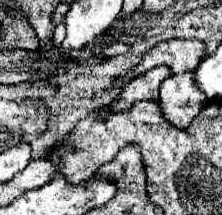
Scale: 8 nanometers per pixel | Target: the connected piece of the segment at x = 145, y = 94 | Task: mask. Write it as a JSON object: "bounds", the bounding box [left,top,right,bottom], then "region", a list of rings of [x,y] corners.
{"bounds":[109,66,171,114],"region":[[[155,66],[147,74],[141,74],[133,78],[119,94],[117,98],[109,104],[109,112],[115,114],[115,110],[127,110],[127,106],[133,106],[135,102],[159,100],[159,86],[165,78],[171,76],[171,70],[167,66]]]}

